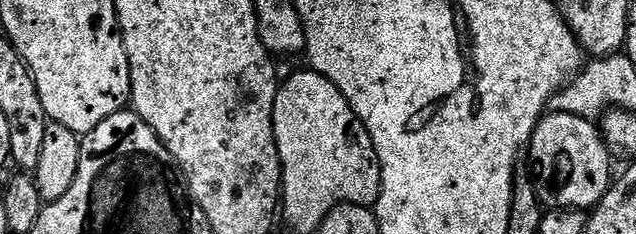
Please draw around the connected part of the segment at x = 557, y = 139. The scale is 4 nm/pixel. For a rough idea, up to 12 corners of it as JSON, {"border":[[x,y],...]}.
{"border":[[539,120],[528,142],[555,206],[594,207],[612,185],[599,126]]}

